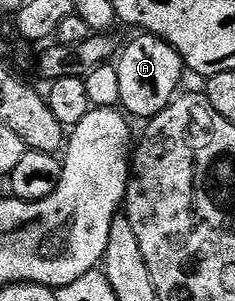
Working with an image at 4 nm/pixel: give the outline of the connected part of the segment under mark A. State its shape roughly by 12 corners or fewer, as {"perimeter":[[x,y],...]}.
{"perimeter":[[152,31],[119,50],[120,105],[157,117],[181,92],[179,49]]}

